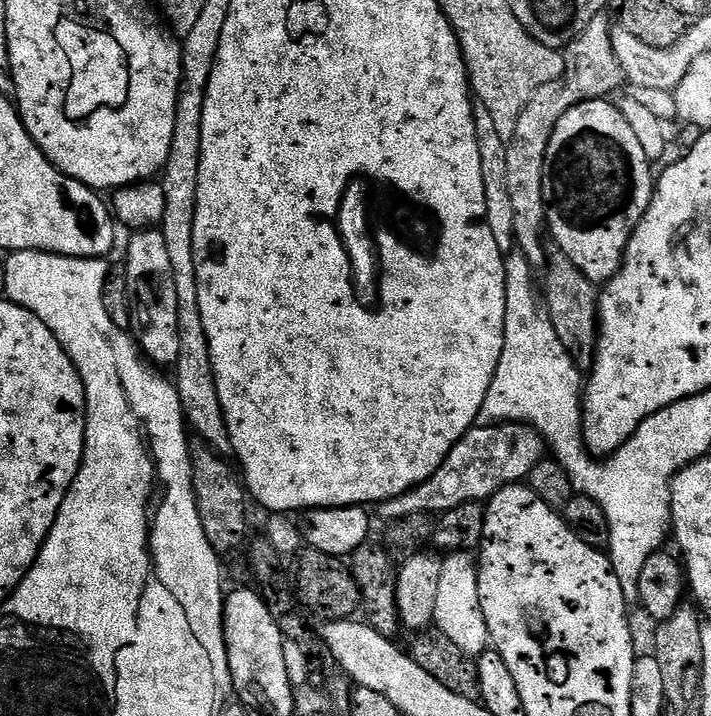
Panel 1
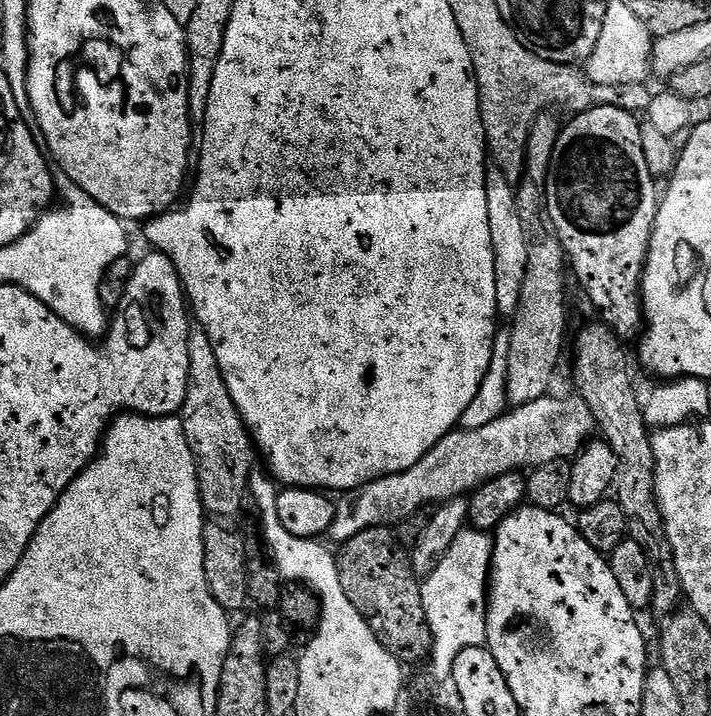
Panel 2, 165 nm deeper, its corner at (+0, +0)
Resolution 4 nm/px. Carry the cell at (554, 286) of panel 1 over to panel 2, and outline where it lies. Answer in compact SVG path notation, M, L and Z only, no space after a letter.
M595 323L586 325L580 332L580 349L572 360L572 372L576 375L575 391L580 399L586 402L586 406L590 406L590 414L594 414L599 435L612 447L618 458L618 470L612 483L614 499L622 506L622 514L626 514L628 536L644 548L648 566L652 569L654 594L651 611L657 612L660 618L667 618L681 607L684 588L680 585L678 570L674 566L674 554L670 550L670 538L666 538L666 526L656 501L656 463L650 429L644 420L641 397L640 400L636 397L636 388L632 385L632 372L628 369L628 352L624 349L625 341L616 335L609 324Z

